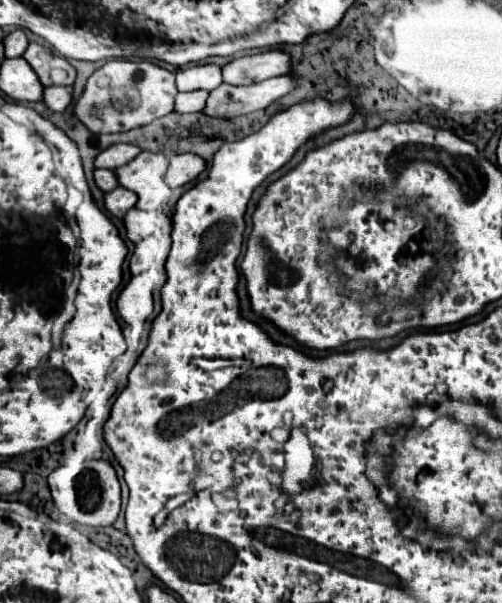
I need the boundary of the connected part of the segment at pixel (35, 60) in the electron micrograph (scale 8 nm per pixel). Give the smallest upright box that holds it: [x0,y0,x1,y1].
[22,43,76,87]

